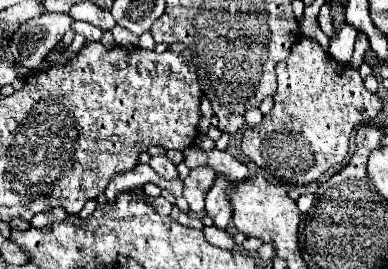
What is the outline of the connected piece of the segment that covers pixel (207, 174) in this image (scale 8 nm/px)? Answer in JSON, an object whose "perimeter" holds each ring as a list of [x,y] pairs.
{"perimeter":[[[207,166],[193,168],[191,174],[183,180],[183,196],[189,204],[189,210],[199,214],[205,208],[205,196],[211,190],[211,184],[215,182],[215,172]]]}

